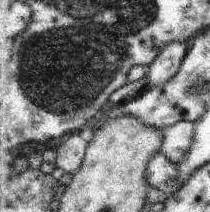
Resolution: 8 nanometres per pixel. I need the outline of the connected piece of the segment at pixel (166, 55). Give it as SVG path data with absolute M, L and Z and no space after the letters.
M177 42L168 45L149 66L147 89L172 80L182 68L190 49L191 43Z

